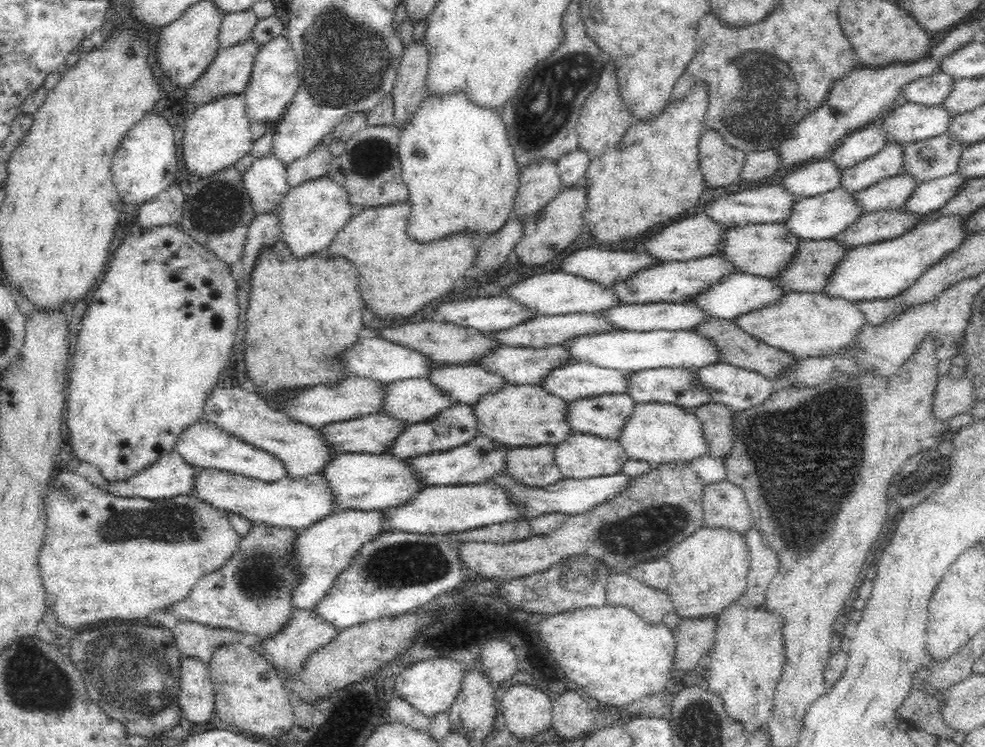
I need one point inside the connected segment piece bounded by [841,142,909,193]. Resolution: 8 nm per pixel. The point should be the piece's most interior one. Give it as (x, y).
(890, 161)

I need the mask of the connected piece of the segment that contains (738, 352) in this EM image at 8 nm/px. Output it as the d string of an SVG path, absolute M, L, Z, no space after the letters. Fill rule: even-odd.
M712 317L709 321L704 322L704 324L696 326L694 331L716 341L716 345L721 350L721 360L724 360L724 362L738 368L760 373L777 384L777 386L781 385L779 381L782 380L783 376L790 369L793 369L794 365L799 363L799 358L793 354L769 346L762 340L740 329L735 319L726 320L724 318Z

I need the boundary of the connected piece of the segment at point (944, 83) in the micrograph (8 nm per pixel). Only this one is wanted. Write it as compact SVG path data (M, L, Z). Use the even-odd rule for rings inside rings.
M940 71L908 83L902 90L901 101L932 106L941 105L954 88L956 78Z

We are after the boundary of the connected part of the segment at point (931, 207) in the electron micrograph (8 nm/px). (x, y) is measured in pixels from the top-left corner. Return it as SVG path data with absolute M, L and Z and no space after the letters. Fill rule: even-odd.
M957 172L942 176L942 178L922 181L901 209L924 215L936 212L942 209L948 200L955 197L968 181L967 176L962 176Z

